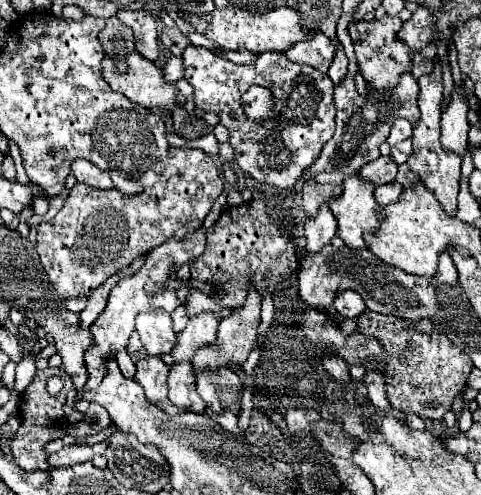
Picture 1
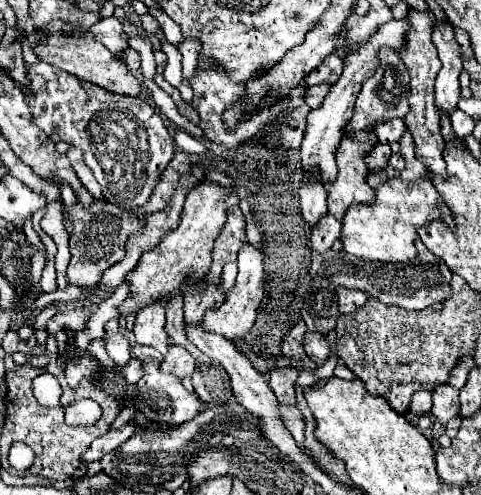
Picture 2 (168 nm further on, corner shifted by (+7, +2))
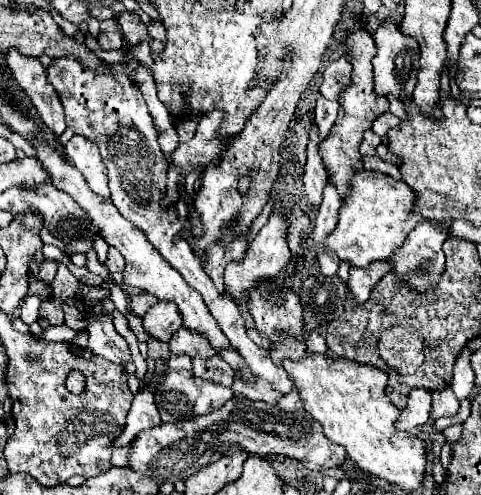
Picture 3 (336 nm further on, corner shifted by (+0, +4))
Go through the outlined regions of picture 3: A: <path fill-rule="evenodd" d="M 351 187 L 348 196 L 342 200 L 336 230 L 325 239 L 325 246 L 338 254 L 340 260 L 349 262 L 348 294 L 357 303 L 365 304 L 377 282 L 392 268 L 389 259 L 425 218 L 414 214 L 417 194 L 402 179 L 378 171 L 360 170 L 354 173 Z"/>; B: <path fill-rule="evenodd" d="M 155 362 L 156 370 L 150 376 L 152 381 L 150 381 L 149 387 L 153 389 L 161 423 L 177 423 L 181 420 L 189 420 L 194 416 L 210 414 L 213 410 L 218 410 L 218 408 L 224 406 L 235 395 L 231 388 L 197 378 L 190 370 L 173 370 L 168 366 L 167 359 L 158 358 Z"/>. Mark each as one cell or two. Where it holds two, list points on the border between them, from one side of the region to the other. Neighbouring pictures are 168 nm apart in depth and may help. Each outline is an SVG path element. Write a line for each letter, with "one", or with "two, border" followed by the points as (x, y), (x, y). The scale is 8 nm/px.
A: two, border (388, 261), (375, 260), (364, 266), (351, 265)
B: one

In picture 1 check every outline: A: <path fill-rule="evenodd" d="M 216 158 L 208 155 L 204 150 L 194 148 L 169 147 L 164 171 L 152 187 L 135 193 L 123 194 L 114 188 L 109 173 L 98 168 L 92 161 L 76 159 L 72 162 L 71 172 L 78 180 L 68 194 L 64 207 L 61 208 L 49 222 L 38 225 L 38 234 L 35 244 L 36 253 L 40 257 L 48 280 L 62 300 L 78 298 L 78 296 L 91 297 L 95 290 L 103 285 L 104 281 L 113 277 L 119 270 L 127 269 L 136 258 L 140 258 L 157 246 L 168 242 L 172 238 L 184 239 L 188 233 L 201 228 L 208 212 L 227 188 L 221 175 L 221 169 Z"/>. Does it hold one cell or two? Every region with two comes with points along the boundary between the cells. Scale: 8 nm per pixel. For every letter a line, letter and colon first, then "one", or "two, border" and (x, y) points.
A: two, border (78, 183), (83, 182), (96, 188), (113, 187)

